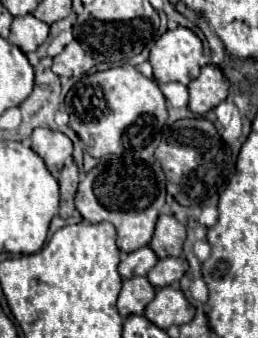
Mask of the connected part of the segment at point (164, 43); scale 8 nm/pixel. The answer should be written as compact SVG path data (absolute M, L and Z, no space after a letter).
M178 26L156 40L148 62L154 68L154 80L188 84L204 66L202 42L192 30Z

